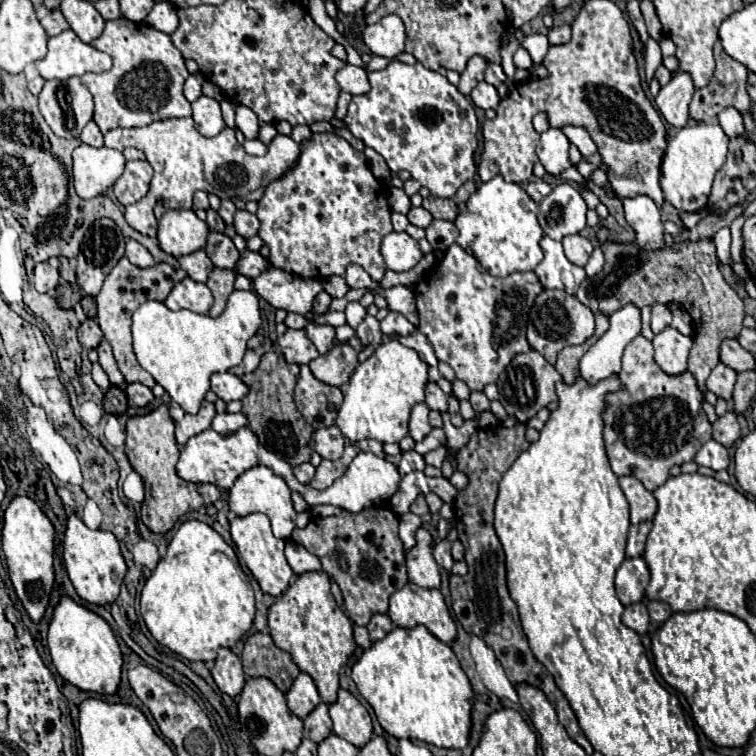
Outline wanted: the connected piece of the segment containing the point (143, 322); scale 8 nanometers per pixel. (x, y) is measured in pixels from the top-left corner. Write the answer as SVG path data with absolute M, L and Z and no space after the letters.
M234 290L232 296L228 298L226 310L218 318L202 316L190 310L170 310L166 308L164 302L144 302L132 316L132 336L134 336L134 352L138 356L140 366L152 374L152 378L164 386L164 390L172 396L174 402L182 406L184 412L196 414L200 408L200 402L204 400L206 392L210 390L210 376L216 372L228 372L232 366L238 366L244 358L246 352L246 342L256 334L260 328L262 318L260 318L260 308L258 308L258 298L252 292L242 292Z

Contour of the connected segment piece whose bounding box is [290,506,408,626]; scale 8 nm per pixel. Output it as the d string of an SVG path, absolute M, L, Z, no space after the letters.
M388 506L366 508L360 514L340 512L338 516L312 516L306 528L294 528L294 542L318 556L322 570L340 586L348 618L366 626L372 614L388 612L388 598L408 582L404 546L398 538L398 516Z

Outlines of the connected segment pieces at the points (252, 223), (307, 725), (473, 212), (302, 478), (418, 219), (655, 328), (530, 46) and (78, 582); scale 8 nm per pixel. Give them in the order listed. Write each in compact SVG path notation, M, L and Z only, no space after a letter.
M238 210L236 216L234 216L234 228L236 232L242 236L242 238L252 238L258 234L258 228L260 228L260 222L254 214L246 212L246 210Z
M320 702L304 718L304 736L312 742L322 742L330 732L332 732L332 720L328 716L328 704Z
M494 176L492 180L478 186L478 190L468 198L466 212L454 220L460 232L456 242L496 278L504 278L512 272L534 270L544 258L540 248L544 232L536 220L536 214L538 204L526 194L522 186L508 184L502 176Z
M304 462L304 464L298 464L298 466L292 468L296 480L302 482L302 484L308 484L308 482L314 478L314 470L316 470L316 468L314 468L310 462Z
M420 206L420 208L412 208L412 210L408 212L408 220L410 220L410 224L414 224L414 226L428 228L434 218L432 218L432 214L430 214L426 208Z
M654 304L654 308L652 308L652 324L650 324L652 332L658 334L670 324L672 324L672 312L664 304Z
M520 30L516 32L516 36L518 36L520 44L522 44L522 46L528 50L528 54L532 56L534 64L536 64L536 66L540 66L542 58L546 56L546 52L548 52L548 48L550 48L550 44L548 44L548 38L546 38L546 36L542 36L542 34L524 36Z
M72 514L66 520L62 544L64 544L64 564L78 596L90 604L114 602L126 574L126 562L122 558L120 544L114 538L114 534L106 530L90 530L76 514Z

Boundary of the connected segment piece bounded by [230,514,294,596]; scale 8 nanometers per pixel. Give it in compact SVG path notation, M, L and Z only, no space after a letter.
M248 514L248 516L236 516L230 522L230 534L232 540L236 544L236 552L238 556L246 562L246 566L250 568L250 572L254 574L254 578L258 580L260 588L270 594L270 596L280 596L288 584L290 578L294 576L292 568L286 562L284 556L284 540L276 538L270 530L270 520L264 514Z

